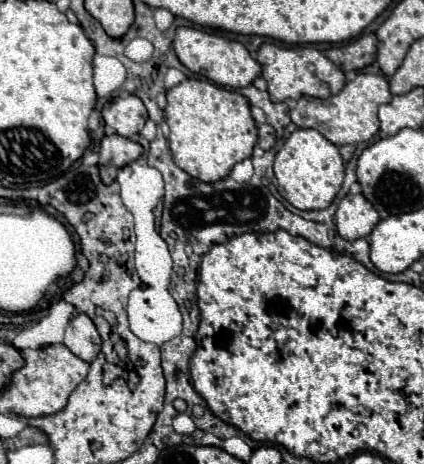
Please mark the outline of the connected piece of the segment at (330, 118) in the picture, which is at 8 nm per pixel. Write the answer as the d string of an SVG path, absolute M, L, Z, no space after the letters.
M360 72L352 82L346 82L346 86L332 98L320 100L312 96L302 96L296 102L296 108L290 110L290 118L300 128L318 130L322 136L326 136L336 146L358 144L358 142L368 142L372 136L376 136L380 128L380 122L376 116L378 106L390 100L392 100L392 94L390 94L390 86L384 76Z

